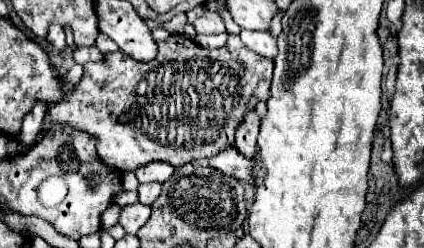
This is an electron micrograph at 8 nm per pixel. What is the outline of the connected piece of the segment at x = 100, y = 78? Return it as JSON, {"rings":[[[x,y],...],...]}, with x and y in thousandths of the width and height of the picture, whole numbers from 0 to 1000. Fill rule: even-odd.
{"rings":[[[403,141],[375,165],[370,190],[370,230],[347,254],[328,254],[285,206],[243,214],[243,254],[200,254],[196,310],[172,367],[111,440],[101,512],[78,585],[125,528],[125,504],[167,504],[177,528],[219,544],[229,560],[233,649],[281,690],[318,690],[356,649],[389,649],[408,673],[427,673],[450,641],[493,641],[526,609],[526,593],[550,585],[564,480],[573,480],[583,448],[597,448],[606,407],[634,391],[644,238],[601,222],[559,141],[540,141],[535,173],[502,206],[469,190],[436,141]]]}

